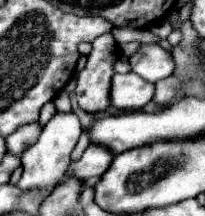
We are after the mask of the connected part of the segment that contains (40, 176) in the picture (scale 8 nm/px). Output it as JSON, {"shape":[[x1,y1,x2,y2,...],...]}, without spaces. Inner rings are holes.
{"shape":[[56,113,44,125,38,141,24,151,24,155,22,155,24,173,18,181,18,187,24,189,24,193,28,193,32,189,40,189,40,191,46,191,46,193,48,193,48,189,52,191,56,187,56,183,60,183,60,179,66,175,68,165,72,163,70,153,72,153,74,145,78,143,80,133,82,133,82,127,80,127,80,121,74,113]]}

